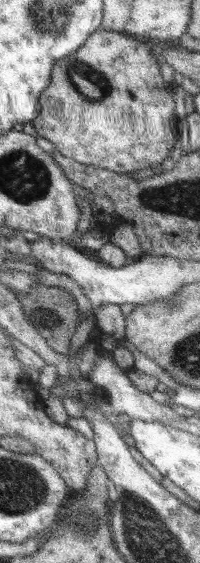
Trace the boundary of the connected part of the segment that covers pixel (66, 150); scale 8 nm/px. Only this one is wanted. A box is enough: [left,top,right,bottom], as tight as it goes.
[31,29,184,176]

